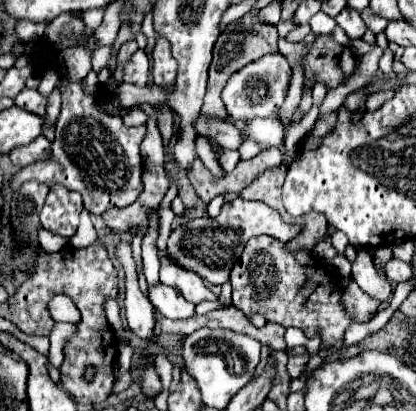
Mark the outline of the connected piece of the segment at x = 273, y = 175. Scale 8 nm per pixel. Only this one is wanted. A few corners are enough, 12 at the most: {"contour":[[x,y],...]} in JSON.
{"contour":[[286,165],[266,169],[240,193],[262,201],[284,221],[294,221],[282,207]]}

